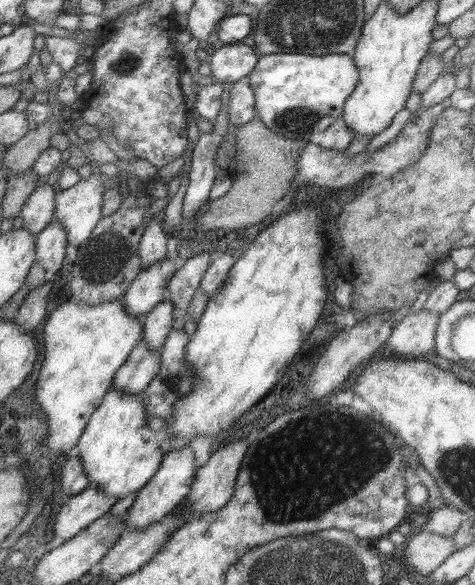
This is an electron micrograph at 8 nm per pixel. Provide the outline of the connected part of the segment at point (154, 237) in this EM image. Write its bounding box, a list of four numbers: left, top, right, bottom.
[136,214,169,270]

